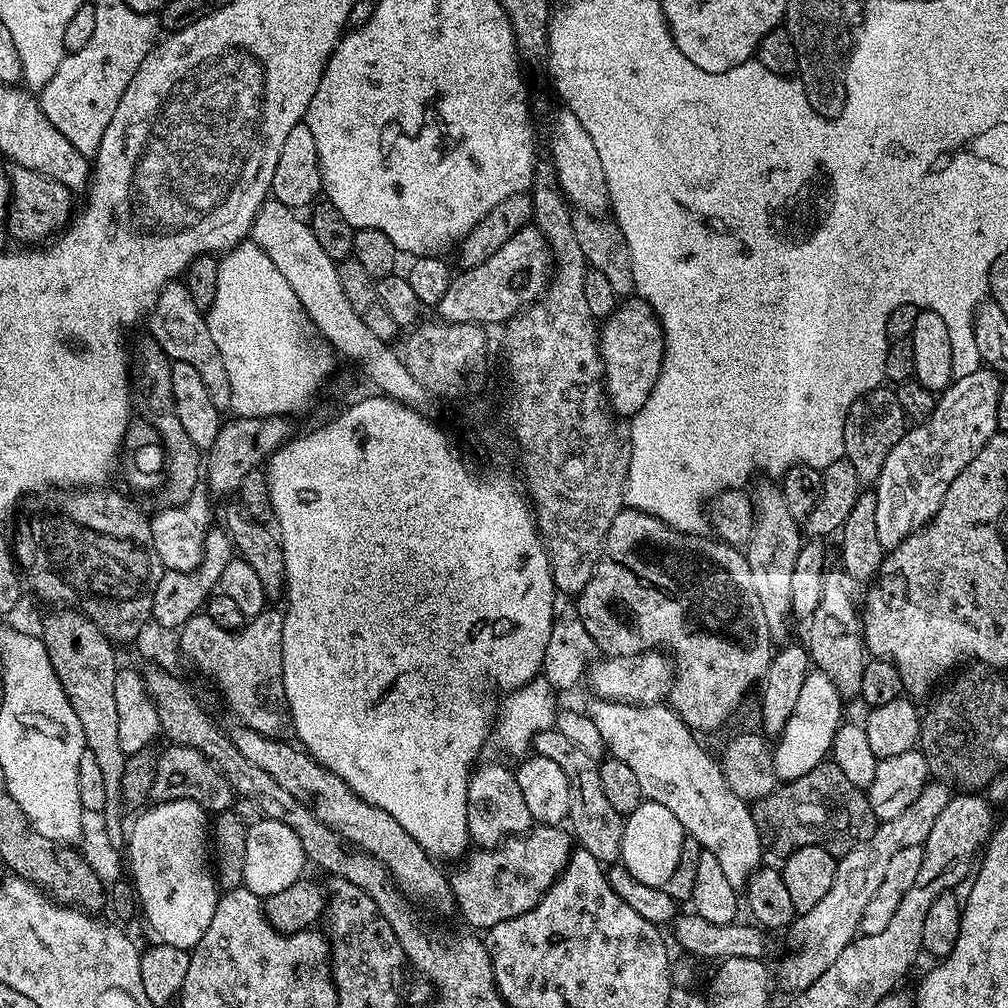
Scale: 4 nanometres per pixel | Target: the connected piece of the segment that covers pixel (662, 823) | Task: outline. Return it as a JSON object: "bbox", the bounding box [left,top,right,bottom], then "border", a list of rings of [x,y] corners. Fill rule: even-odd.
{"bbox":[620,803,685,888],"border":[[[658,803],[642,804],[625,817],[620,860],[634,878],[648,886],[661,888],[668,884],[685,846],[684,827],[672,811]]]}

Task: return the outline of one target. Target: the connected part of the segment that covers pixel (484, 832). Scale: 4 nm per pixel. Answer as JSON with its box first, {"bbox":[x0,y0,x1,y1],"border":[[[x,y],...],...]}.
{"bbox":[468,764,533,850],"border":[[[484,764],[471,773],[468,781],[468,835],[473,845],[491,850],[509,836],[527,833],[533,824],[530,806],[526,806],[526,798],[522,798],[522,790],[518,790],[511,767]]]}

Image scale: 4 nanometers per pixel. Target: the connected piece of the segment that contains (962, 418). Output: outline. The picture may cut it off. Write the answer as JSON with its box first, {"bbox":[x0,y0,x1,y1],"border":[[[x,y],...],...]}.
{"bbox":[874,366,1003,549],"border":[[[981,366],[968,377],[953,380],[935,399],[937,402],[928,420],[918,426],[911,425],[905,430],[900,440],[894,444],[894,448],[888,452],[879,476],[874,481],[877,498],[876,529],[883,549],[895,548],[906,537],[924,527],[936,516],[949,483],[973,460],[974,455],[982,450],[982,446],[996,434],[998,398],[1003,387],[1000,373],[987,366]]]}

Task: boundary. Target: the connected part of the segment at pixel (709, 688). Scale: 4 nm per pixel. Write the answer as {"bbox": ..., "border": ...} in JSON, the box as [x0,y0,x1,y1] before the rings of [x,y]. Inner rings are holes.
{"bbox":[578,506,774,730],"border":[[[625,506],[610,522],[596,573],[578,593],[580,620],[605,657],[639,656],[649,650],[663,650],[671,657],[674,675],[666,700],[693,730],[722,727],[735,714],[744,695],[763,681],[774,655],[774,641],[766,626],[766,614],[762,614],[762,602],[754,594],[747,555],[719,539],[704,538],[677,532],[658,518]]]}

